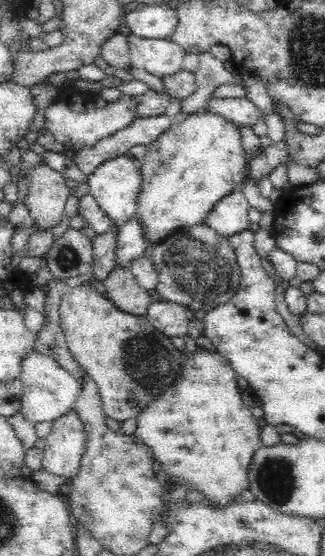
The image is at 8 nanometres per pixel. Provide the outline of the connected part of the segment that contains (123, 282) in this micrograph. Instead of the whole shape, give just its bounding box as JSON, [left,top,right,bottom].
[103,268,153,318]

